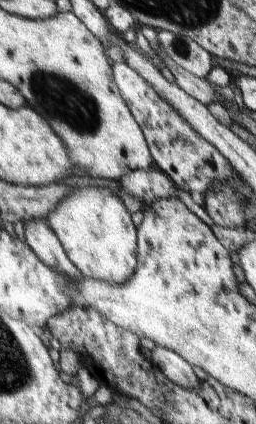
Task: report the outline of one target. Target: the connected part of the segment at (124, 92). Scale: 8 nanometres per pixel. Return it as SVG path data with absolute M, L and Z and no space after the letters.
M112 63L112 81L116 83L126 107L138 121L146 145L152 155L152 167L166 173L178 191L186 193L204 193L212 181L226 181L236 175L232 165L212 147L206 139L202 139L190 125L184 121L174 107L170 107L156 91L150 87L132 67L126 63Z

